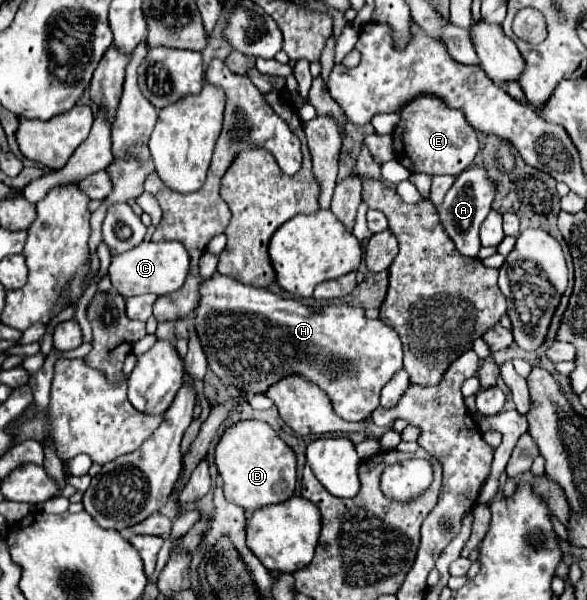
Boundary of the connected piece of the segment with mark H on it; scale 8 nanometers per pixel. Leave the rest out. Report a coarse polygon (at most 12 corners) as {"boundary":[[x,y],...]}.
{"boundary":[[214,274],[196,332],[212,372],[286,376],[366,420],[402,366],[394,328]]}

